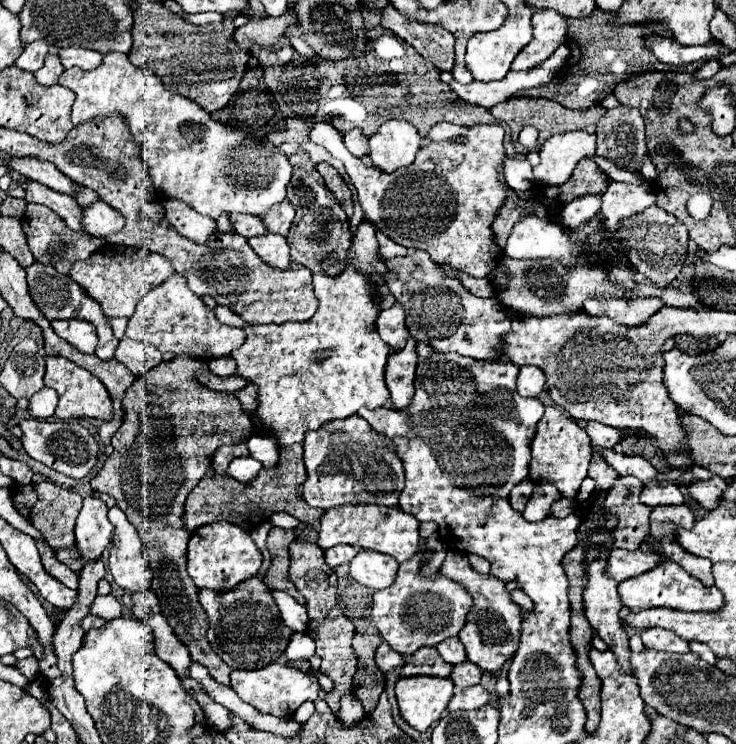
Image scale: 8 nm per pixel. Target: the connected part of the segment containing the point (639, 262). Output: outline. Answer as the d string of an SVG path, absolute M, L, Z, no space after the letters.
M651 205L643 213L625 219L621 231L617 233L617 239L621 241L621 247L625 249L631 265L635 265L639 273L643 273L659 287L669 285L685 265L687 243L689 243L687 227L675 215L663 211L657 205Z

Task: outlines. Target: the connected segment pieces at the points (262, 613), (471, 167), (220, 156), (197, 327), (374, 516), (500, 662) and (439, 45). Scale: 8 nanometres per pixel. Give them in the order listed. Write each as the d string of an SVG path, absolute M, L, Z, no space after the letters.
M257 575L251 581L241 583L241 587L233 591L209 591L209 589L199 591L199 603L203 605L209 617L207 639L213 645L213 651L229 667L261 669L279 661L295 631L283 623L279 607L273 599L273 591Z
M325 121L311 123L309 139L343 161L365 217L395 243L423 249L435 263L451 263L477 279L487 277L491 267L501 261L503 253L499 255L501 249L497 249L491 235L493 217L505 201L505 185L497 175L497 167L505 157L501 125L473 125L463 143L431 141L409 167L395 173L383 173L351 155L339 131Z
M107 53L97 71L81 71L79 67L65 69L59 77L59 83L77 93L71 113L71 121L75 127L89 123L91 119L123 115L131 137L137 141L137 145L141 147L141 155L147 161L153 187L160 195L168 199L179 199L193 207L197 213L213 219L231 213L263 215L269 207L285 199L285 189L291 179L293 167L283 153L279 153L265 137L255 137L237 127L213 121L211 115L191 99L169 93L151 69L139 69L131 65L125 53Z
M173 273L169 279L165 279L161 285L151 289L139 303L135 315L129 319L129 325L125 329L125 337L151 343L161 353L171 351L175 355L193 355L197 359L215 359L229 355L241 343L245 341L245 331L237 327L229 327L217 321L213 309L209 309L201 297L197 297L189 287L187 281Z
M379 505L333 507L333 509L325 511L325 515L321 519L317 545L321 549L329 549L329 547L335 547L341 543L387 553L387 555L395 557L399 563L405 563L407 559L417 555L417 551L421 547L419 521L413 515L409 515L397 507L379 507Z
M447 551L447 557L441 567L441 575L461 583L473 597L473 607L467 613L467 621L459 631L459 639L465 645L467 659L481 667L483 671L499 671L517 651L521 637L521 607L511 599L511 593L505 587L505 581L495 575L481 575L471 569L467 555L457 551Z
M391 5L383 11L381 25L389 31L393 31L397 37L411 43L417 53L425 59L429 59L439 71L451 71L455 63L453 53L453 35L437 25L425 25L419 21L405 19L399 11L395 11Z

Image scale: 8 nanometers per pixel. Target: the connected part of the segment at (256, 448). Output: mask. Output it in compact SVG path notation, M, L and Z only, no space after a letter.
M251 435L249 437L249 453L251 457L255 457L257 461L263 463L263 467L275 467L279 461L279 449L277 445L273 445L271 439L261 437L261 435Z

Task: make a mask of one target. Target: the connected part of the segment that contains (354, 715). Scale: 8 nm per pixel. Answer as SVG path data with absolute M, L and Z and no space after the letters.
M345 695L341 699L341 711L337 713L337 719L343 723L343 725L353 725L353 723L359 723L363 719L365 711L361 707L361 703L357 701L355 695Z

